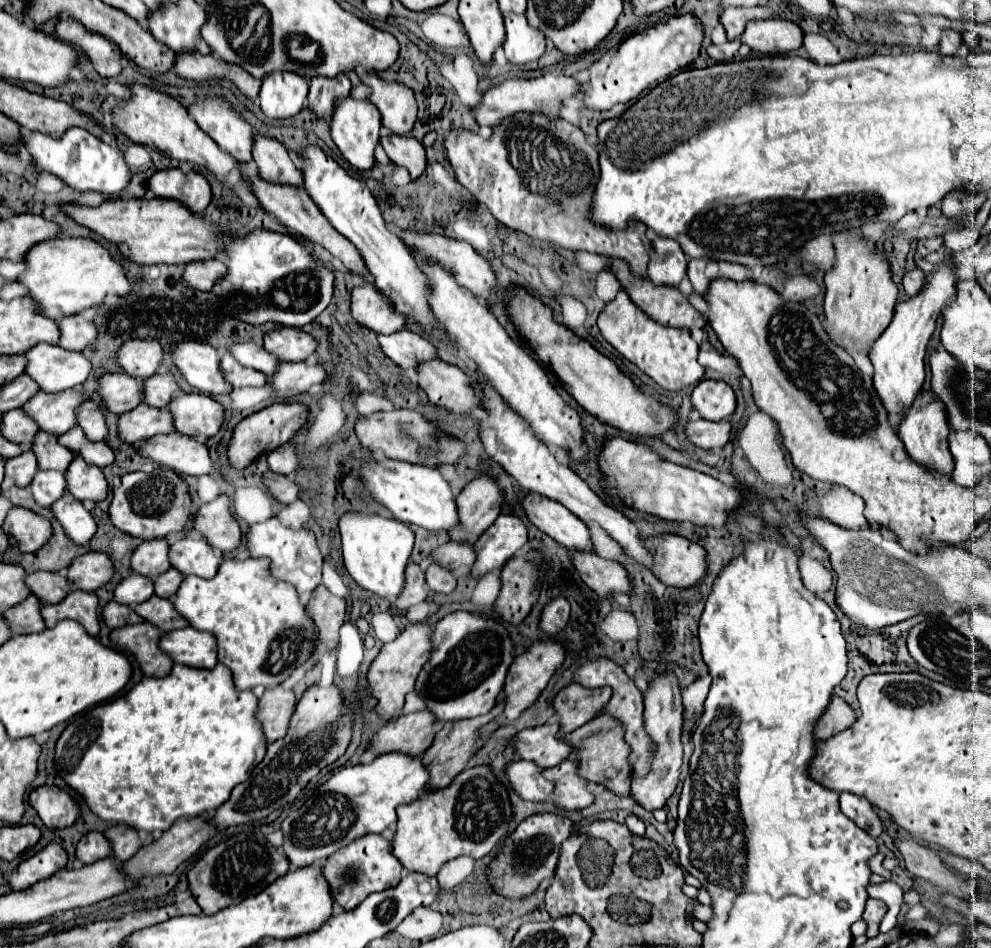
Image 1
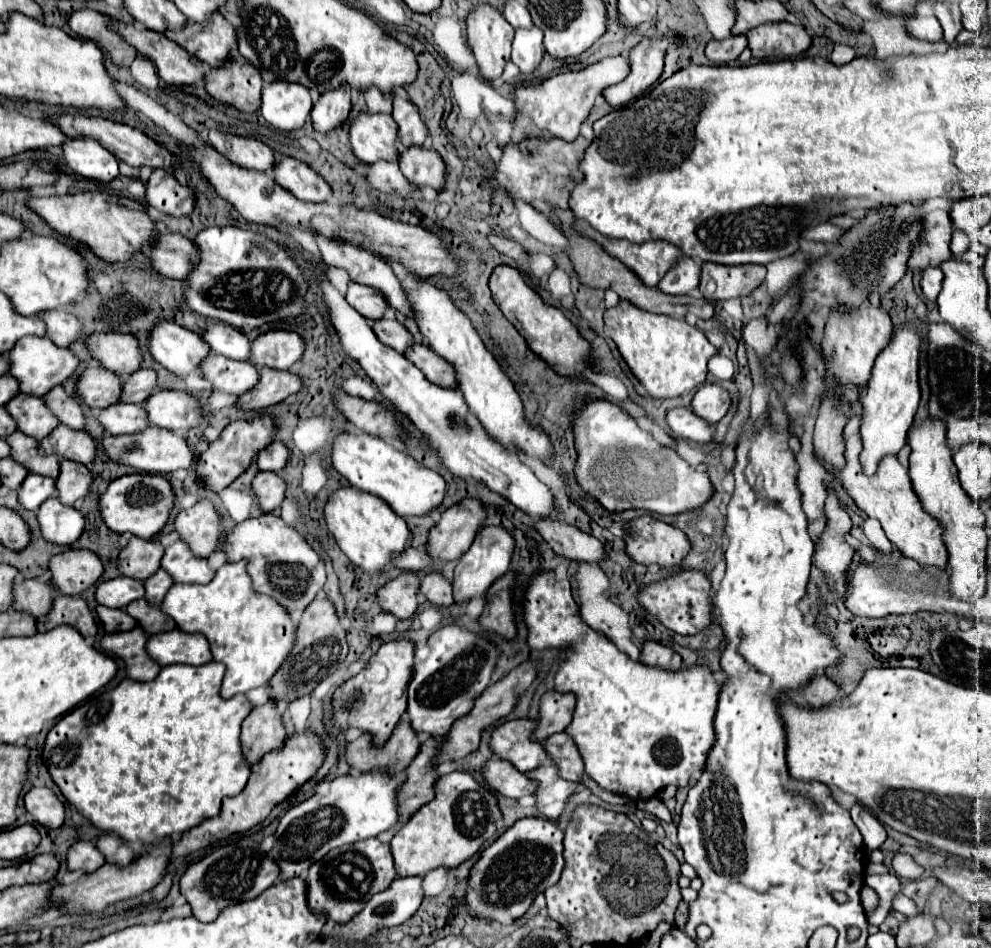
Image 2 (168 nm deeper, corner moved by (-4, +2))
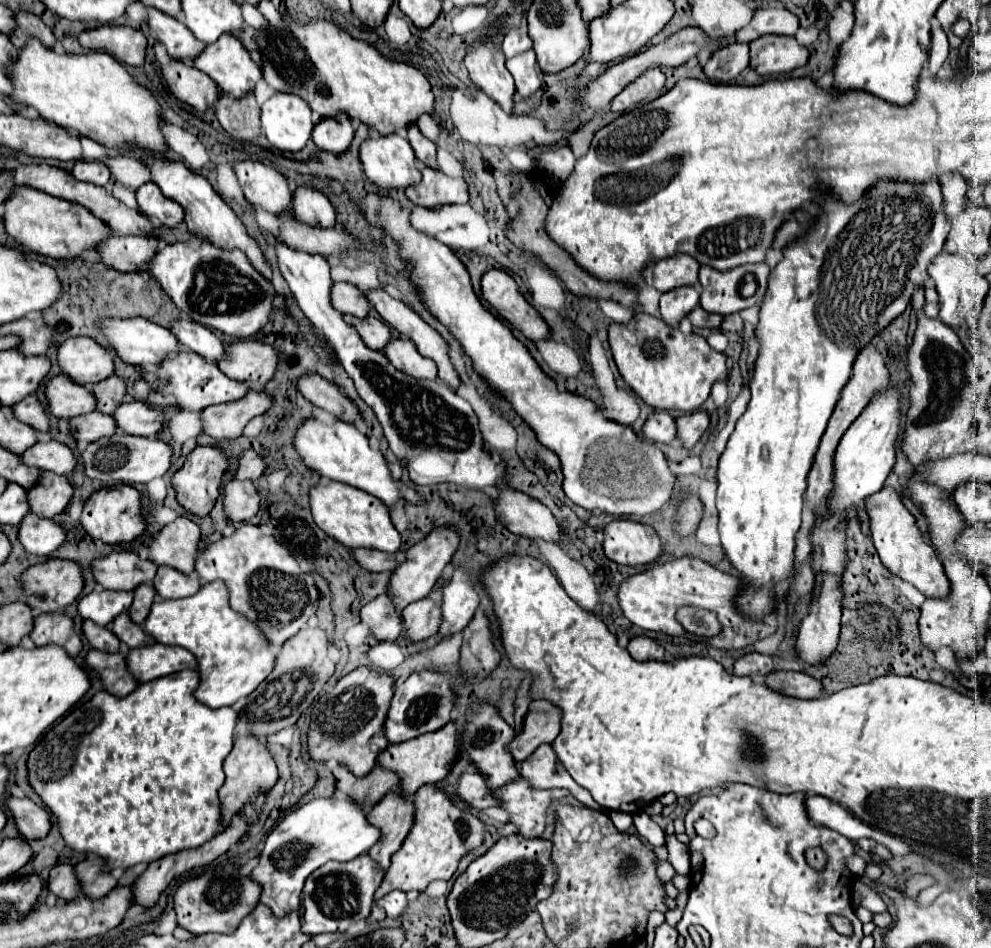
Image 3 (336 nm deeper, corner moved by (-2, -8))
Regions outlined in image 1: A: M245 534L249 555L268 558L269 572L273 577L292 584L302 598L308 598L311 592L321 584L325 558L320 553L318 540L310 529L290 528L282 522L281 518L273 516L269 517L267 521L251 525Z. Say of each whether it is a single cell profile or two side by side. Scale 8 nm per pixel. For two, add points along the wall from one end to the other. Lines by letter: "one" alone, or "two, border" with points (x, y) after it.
A: one

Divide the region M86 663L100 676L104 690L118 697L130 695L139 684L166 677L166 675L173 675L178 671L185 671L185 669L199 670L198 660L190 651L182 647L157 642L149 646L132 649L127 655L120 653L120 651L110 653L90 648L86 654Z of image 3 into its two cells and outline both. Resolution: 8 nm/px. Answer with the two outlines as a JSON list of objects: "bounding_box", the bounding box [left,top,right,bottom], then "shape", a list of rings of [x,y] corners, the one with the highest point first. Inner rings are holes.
[{"bounding_box":[127,642,199,684],"shape":[[[157,642],[128,652],[127,667],[139,684],[185,669],[199,670],[198,660],[190,651]]]},{"bounding_box":[86,648,139,697],"shape":[[[90,648],[86,654],[86,663],[100,676],[104,690],[126,697],[138,686],[139,682],[127,667],[127,655],[120,651],[110,653]]]}]

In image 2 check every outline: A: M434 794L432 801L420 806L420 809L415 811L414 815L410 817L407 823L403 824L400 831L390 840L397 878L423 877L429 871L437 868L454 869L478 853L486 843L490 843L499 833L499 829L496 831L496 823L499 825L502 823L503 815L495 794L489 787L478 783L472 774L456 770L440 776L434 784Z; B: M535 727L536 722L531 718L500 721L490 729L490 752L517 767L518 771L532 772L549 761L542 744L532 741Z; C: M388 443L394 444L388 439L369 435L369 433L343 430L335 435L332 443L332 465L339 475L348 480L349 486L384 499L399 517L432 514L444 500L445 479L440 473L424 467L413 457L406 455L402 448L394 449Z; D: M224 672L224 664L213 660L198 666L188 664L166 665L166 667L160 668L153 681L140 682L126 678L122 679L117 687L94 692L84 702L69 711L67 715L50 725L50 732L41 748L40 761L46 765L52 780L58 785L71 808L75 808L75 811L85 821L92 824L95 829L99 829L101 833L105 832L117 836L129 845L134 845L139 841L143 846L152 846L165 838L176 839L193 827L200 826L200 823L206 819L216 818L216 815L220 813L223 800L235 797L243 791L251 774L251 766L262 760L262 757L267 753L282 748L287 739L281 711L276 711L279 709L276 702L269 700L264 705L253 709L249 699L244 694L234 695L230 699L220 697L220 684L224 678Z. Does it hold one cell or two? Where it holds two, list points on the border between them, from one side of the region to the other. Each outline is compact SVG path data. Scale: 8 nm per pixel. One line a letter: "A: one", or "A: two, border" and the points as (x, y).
A: one
B: one
C: one
D: two, border (253, 710), (243, 719), (239, 735), (241, 754), (250, 766)

